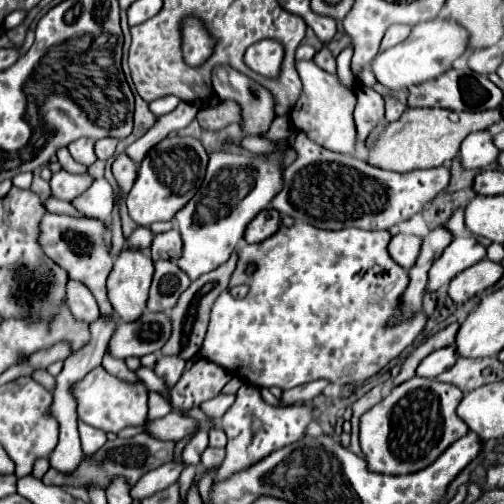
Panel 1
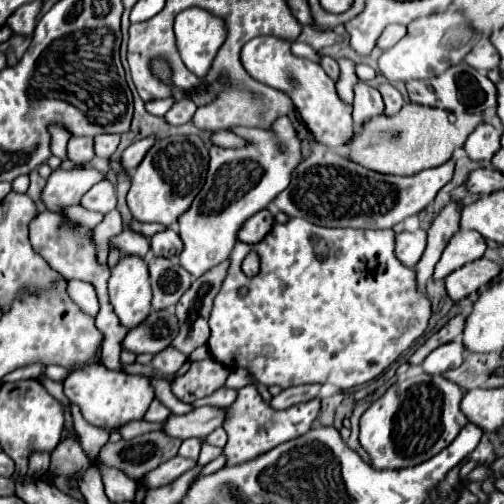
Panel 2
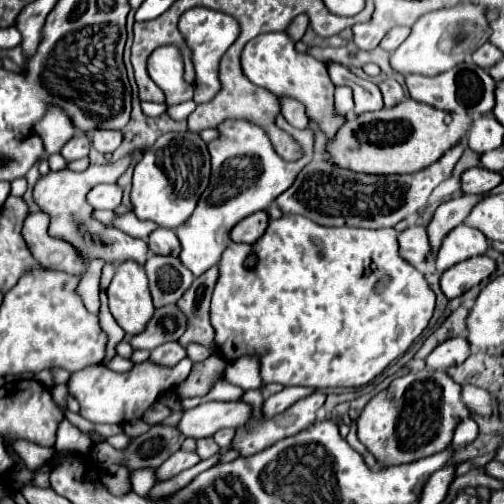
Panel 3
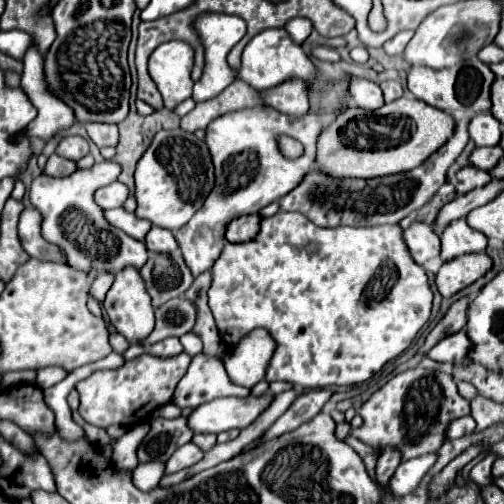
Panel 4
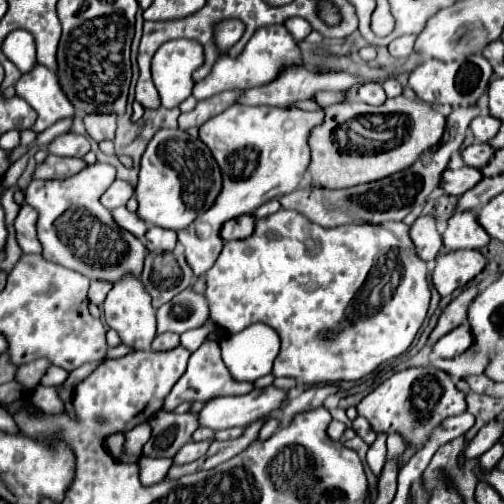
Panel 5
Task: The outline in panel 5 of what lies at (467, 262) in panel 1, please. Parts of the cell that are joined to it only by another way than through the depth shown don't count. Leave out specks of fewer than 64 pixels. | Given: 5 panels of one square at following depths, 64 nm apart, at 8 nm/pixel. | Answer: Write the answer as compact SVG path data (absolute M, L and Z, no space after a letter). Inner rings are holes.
M470 210L454 214L448 220L448 228L442 234L442 242L444 242L444 252L480 250L490 242L490 236L476 222L476 212Z

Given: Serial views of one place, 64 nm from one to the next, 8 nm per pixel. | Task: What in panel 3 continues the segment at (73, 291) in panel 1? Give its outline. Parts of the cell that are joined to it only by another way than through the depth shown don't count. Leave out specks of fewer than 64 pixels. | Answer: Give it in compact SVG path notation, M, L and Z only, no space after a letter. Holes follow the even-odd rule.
M92 260L88 266L88 274L84 274L80 286L76 288L80 292L80 298L86 304L86 310L92 314L98 314L100 300L98 300L98 290L100 290L100 276L102 268L105 265L104 260Z

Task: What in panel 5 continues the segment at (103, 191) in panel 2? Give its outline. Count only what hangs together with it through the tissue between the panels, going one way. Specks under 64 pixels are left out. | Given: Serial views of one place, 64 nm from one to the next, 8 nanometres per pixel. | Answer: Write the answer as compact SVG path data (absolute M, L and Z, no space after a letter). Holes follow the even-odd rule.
M114 180L112 186L102 194L100 202L108 208L108 210L114 210L118 206L126 206L126 202L130 200L130 196L134 194L134 188L124 182L124 180Z

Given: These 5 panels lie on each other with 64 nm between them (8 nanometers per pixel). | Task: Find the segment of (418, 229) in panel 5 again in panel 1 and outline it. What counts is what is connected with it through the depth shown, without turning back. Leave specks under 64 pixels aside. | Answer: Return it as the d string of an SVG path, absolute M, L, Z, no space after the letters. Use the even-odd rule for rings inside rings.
M396 234L392 236L388 244L388 254L392 256L392 260L396 260L396 264L408 270L416 262L420 246L422 246L422 238L408 236L408 234Z

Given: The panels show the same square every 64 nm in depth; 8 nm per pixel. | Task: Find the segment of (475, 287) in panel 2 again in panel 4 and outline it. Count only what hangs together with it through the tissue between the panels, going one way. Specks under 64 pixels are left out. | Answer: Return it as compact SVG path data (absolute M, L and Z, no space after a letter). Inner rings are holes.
M466 254L458 256L446 264L442 264L440 272L436 274L438 292L444 298L454 296L456 292L464 290L466 286L474 284L492 268L492 258L488 254Z

